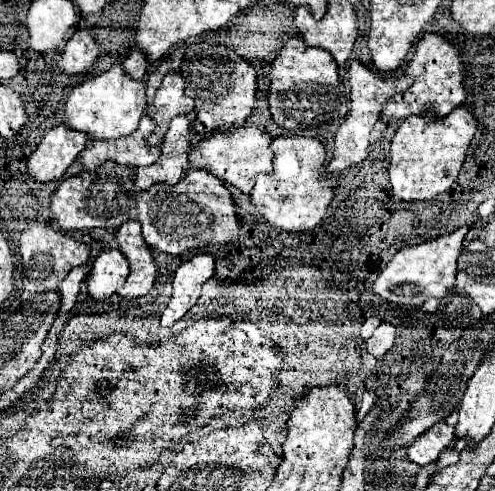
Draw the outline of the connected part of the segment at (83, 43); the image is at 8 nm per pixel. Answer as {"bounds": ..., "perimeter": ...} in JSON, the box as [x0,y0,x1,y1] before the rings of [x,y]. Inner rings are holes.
{"bounds":[61,30,99,75],"perimeter":[[[77,30],[65,44],[61,58],[62,71],[77,75],[93,66],[99,56],[99,48],[87,30]]]}

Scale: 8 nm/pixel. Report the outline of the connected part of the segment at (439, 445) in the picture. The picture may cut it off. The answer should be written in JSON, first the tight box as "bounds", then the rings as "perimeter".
{"bounds":[407,422,455,466],"perimeter":[[[445,422],[435,424],[431,430],[421,434],[409,448],[407,448],[407,460],[427,466],[439,458],[439,454],[453,442],[455,430],[453,426],[447,426]]]}

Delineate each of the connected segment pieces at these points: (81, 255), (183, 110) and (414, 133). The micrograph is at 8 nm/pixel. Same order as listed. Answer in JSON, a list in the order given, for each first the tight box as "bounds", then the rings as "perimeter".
[{"bounds":[19,224,91,292],"perimeter":[[[31,224],[21,232],[19,252],[23,258],[23,292],[49,292],[59,288],[71,268],[83,266],[91,258],[91,246],[55,230],[47,224]]]},{"bounds":[147,72,193,130],"perimeter":[[[169,72],[163,78],[161,88],[157,90],[153,102],[147,106],[147,114],[157,122],[157,126],[163,130],[168,129],[171,118],[179,114],[191,114],[193,112],[193,98],[183,94],[185,80],[181,72]]]},{"bounds":[389,106,477,200],"perimeter":[[[459,106],[449,116],[435,118],[433,112],[423,116],[409,116],[399,124],[391,144],[389,178],[393,192],[401,200],[431,200],[453,186],[465,162],[467,148],[477,130],[475,114]]]}]

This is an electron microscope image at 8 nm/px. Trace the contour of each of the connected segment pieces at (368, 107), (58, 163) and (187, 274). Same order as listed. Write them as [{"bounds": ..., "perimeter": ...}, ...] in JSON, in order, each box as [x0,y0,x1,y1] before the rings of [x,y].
[{"bounds":[327,60,411,174],"perimeter":[[[353,60],[349,68],[349,82],[351,82],[351,94],[349,94],[349,112],[345,116],[345,122],[339,126],[335,134],[335,156],[327,166],[327,174],[341,174],[343,170],[349,170],[353,166],[359,166],[367,158],[369,148],[369,134],[375,126],[375,122],[381,118],[383,104],[397,92],[405,92],[411,86],[411,80],[405,76],[399,78],[387,78],[359,60]]]},{"bounds":[29,124,89,182],"perimeter":[[[65,124],[55,126],[43,136],[39,148],[29,156],[29,174],[39,182],[59,180],[85,148],[87,140],[89,136],[85,132],[71,130]]]},{"bounds":[161,254,215,326],"perimeter":[[[195,254],[177,268],[173,296],[161,316],[161,326],[173,326],[195,306],[197,298],[201,296],[201,286],[207,282],[207,278],[213,276],[213,272],[215,258],[211,254]]]}]

